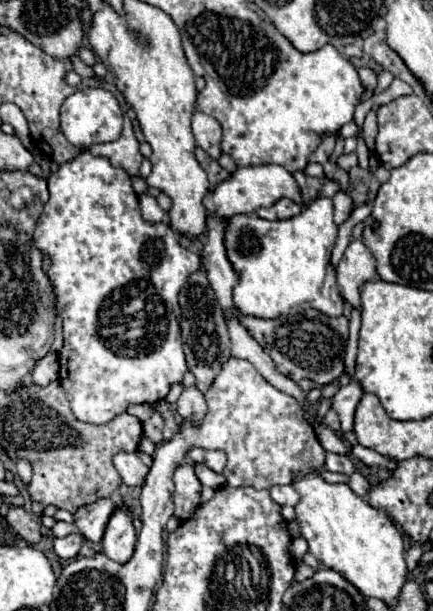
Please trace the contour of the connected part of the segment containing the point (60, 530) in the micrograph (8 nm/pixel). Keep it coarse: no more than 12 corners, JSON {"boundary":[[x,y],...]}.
{"boundary":[[56,522],[50,528],[54,538],[78,532],[72,524]]}

